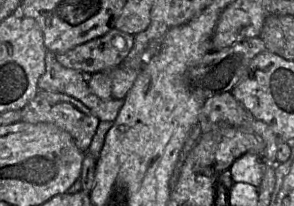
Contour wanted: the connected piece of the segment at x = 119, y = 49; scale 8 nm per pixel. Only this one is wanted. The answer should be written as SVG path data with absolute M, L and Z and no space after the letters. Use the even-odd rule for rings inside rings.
M112 28L106 34L63 52L56 53L57 61L64 67L84 74L109 71L117 67L129 55L134 35Z

